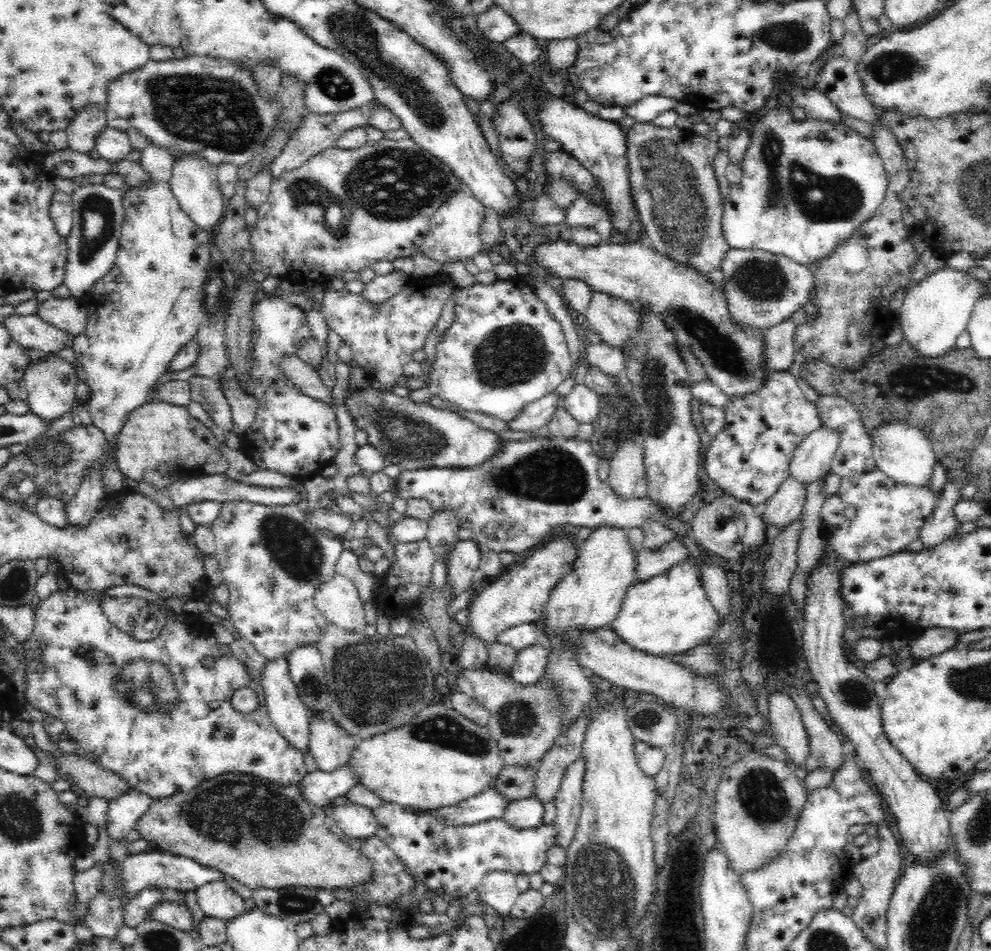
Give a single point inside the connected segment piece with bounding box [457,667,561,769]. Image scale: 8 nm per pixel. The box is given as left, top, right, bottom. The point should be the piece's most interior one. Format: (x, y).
(523, 719)

